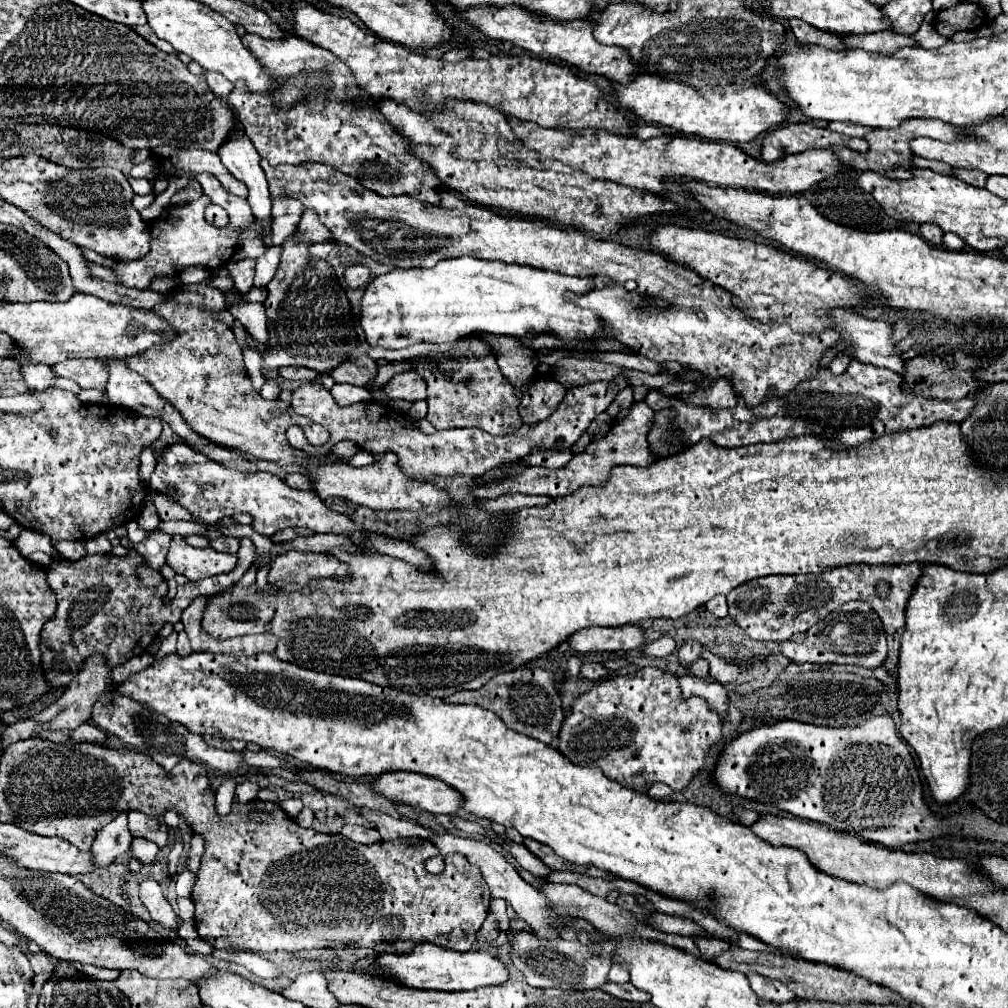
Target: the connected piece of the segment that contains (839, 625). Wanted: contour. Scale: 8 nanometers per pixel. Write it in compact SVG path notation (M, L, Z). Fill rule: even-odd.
M849 601L841 609L833 611L825 621L819 621L807 631L807 639L801 645L793 641L779 643L783 655L787 655L795 663L845 663L845 665L859 665L867 669L879 667L887 657L887 641L881 627L881 619L877 613L865 605L863 601Z

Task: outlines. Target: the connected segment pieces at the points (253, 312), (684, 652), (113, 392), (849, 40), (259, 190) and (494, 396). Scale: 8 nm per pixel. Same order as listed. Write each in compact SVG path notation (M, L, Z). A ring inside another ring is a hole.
M239 303L229 307L229 311L237 317L237 321L257 339L263 349L269 349L269 323L265 315L263 303Z
M689 639L679 647L679 663L685 669L689 669L699 659L699 655L701 655L701 645L695 639Z
M111 359L111 361L105 363L105 369L109 369L109 373L111 373L111 379L109 379L107 389L105 389L111 405L123 407L123 409L131 409L131 411L135 411L137 415L143 415L143 417L159 417L161 421L169 423L169 427L173 429L173 433L175 433L179 439L183 439L189 447L193 447L197 453L203 453L203 455L207 455L207 457L213 459L213 461L221 461L221 465L225 465L225 467L239 469L239 471L243 471L243 473L257 473L255 463L249 461L245 455L241 455L241 453L237 453L237 451L233 451L233 449L221 447L221 445L217 445L217 443L213 443L213 441L207 441L205 437L201 437L199 433L195 433L195 431L185 423L185 419L181 417L181 413L177 413L177 409L173 409L173 405L171 405L169 401L165 401L139 373L131 371L125 361Z
M885 31L885 33L845 35L843 41L848 48L865 49L865 51L875 51L875 53L895 53L901 47L913 47L915 41L907 35L899 35L895 31Z
M235 131L235 133L229 137L229 141L219 149L219 157L221 157L223 165L229 169L229 173L231 173L235 179L239 179L239 181L243 181L243 183L247 185L247 189L249 189L247 201L249 201L249 205L251 205L251 209L253 209L253 215L255 215L255 219L257 219L259 239L265 243L265 247L271 247L271 245L273 245L273 241L271 241L271 219L273 219L273 215L271 215L271 195L269 195L269 185L267 185L265 173L263 173L263 169L261 169L261 165L259 165L261 157L259 157L257 149L255 149L253 143L245 137L243 131Z
M485 355L485 357L477 357L477 359L445 359L445 357L439 357L435 361L415 363L415 369L427 381L427 403L429 403L427 421L437 431L439 429L459 429L459 427L477 427L477 429L487 431L495 437L505 437L505 435L515 433L521 427L521 417L519 417L517 407L519 407L523 391L517 393L513 389L513 385L499 371L493 355Z

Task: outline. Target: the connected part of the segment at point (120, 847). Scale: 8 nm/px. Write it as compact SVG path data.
M119 813L109 825L97 833L93 841L93 863L97 867L109 867L121 853L129 851L133 835L127 829L127 813Z

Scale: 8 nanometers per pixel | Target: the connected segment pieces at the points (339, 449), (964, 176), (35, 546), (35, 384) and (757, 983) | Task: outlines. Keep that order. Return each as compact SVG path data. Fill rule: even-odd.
M341 441L341 443L337 443L337 445L331 447L331 453L333 453L335 457L339 457L339 459L345 459L345 461L347 461L349 457L353 457L357 451L359 451L359 447L353 445L353 441Z
M955 171L955 175L973 187L985 187L985 181L987 181L987 175L981 171Z
M21 529L15 547L17 547L19 553L25 555L25 557L27 557L31 551L43 551L43 553L51 555L53 559L57 557L57 553L55 549L53 549L53 545L51 545L51 539L49 539L47 535L35 533L35 531L27 531L27 529Z
M27 363L21 367L21 375L23 379L27 381L27 387L31 391L45 391L45 389L51 389L55 385L55 379L57 375L51 371L49 365L43 365L43 367L37 367L33 363Z
M749 973L749 981L751 981L753 991L761 993L761 997L765 997L765 999L793 1001L793 997L795 997L795 993L777 979L767 979L767 977L761 977L759 973Z

